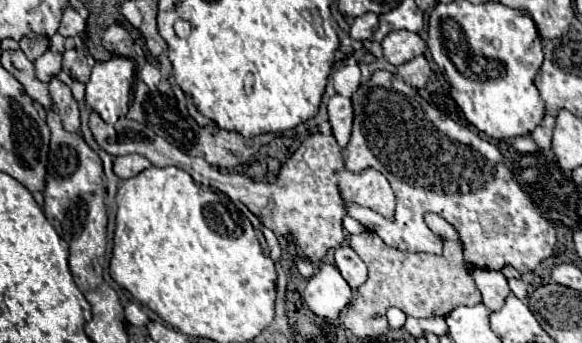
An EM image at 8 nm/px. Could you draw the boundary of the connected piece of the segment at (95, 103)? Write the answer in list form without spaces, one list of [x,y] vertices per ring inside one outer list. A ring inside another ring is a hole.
[[[114,56],[106,62],[96,62],[90,74],[90,80],[86,84],[86,104],[109,124],[115,124],[120,116],[128,112],[130,104],[130,92],[132,92],[132,80],[134,80],[134,60],[124,56]]]

